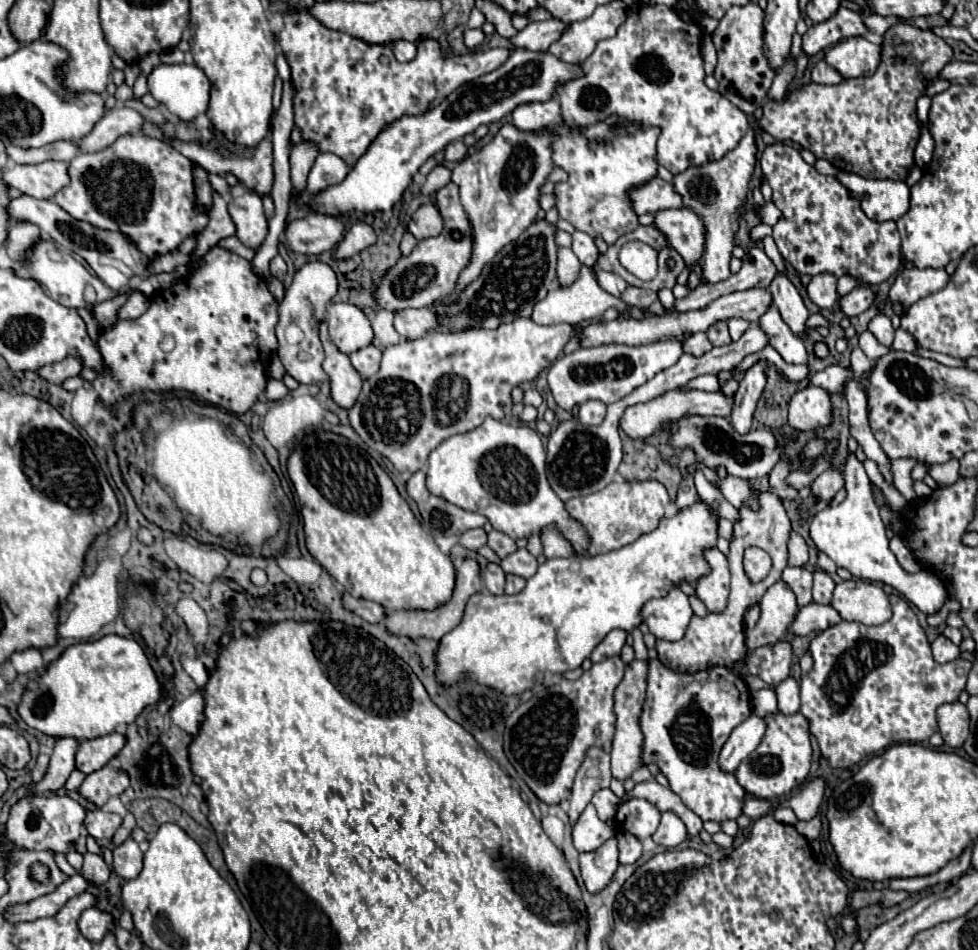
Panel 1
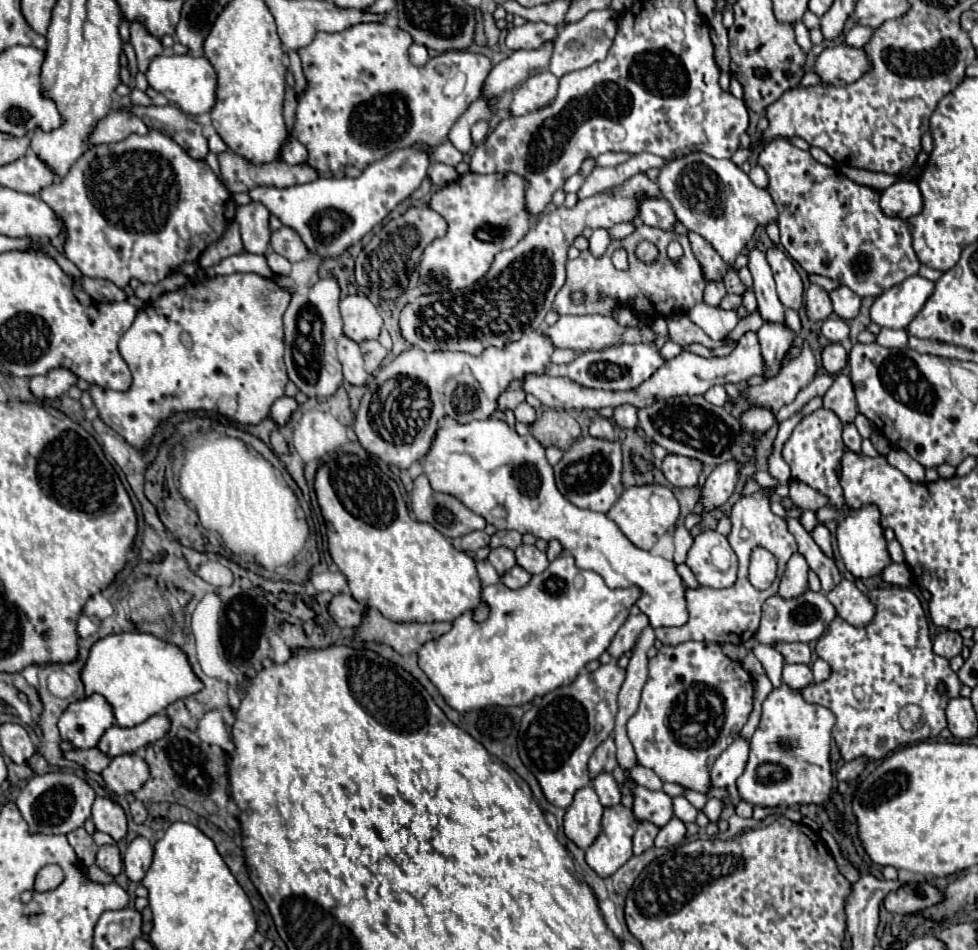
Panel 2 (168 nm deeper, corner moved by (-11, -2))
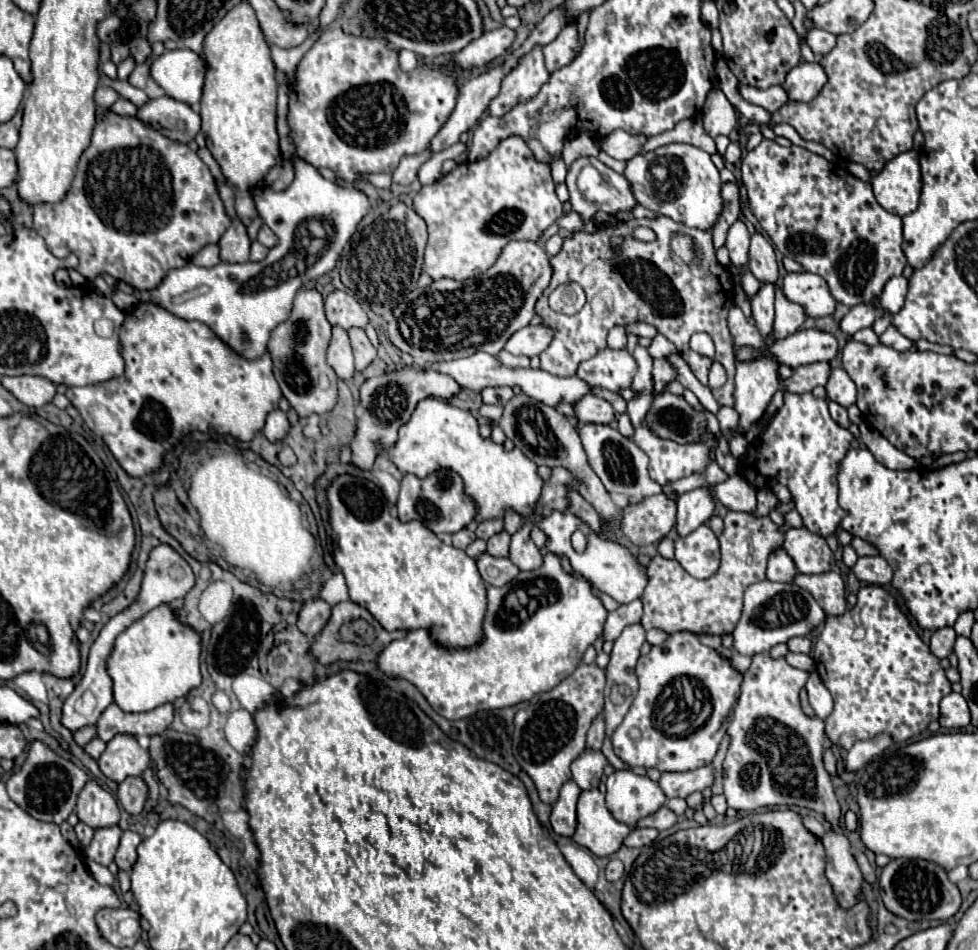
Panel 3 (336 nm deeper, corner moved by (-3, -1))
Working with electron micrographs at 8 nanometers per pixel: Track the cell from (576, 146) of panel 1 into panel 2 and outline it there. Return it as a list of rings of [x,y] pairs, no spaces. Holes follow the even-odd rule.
[[[550,71],[532,73],[512,95],[510,115],[526,115],[554,101],[558,77]]]

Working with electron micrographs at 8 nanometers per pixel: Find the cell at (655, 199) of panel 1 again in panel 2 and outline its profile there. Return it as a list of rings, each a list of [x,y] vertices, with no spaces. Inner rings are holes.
[[[638,173],[604,195],[580,199],[572,209],[566,209],[564,205],[548,209],[542,215],[542,221],[530,229],[518,245],[496,255],[490,271],[474,283],[474,287],[420,295],[408,303],[402,309],[398,323],[402,337],[422,351],[462,351],[468,355],[480,355],[490,345],[506,347],[506,343],[520,339],[524,331],[540,329],[544,315],[552,307],[554,295],[564,285],[566,251],[574,237],[586,227],[610,229],[616,223],[634,219],[642,195],[658,197],[660,191],[654,181]]]

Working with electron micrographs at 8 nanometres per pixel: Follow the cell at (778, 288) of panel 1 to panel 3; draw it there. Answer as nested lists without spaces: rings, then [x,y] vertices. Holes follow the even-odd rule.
[[[754,234],[752,236],[748,268],[762,284],[776,284],[778,278],[780,278],[778,260],[776,260],[776,254],[774,254],[774,248],[762,234]]]

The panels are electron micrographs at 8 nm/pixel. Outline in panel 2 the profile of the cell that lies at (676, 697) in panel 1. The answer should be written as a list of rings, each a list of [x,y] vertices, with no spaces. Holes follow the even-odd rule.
[[[686,641],[678,645],[662,645],[658,655],[648,661],[648,681],[642,691],[642,701],[628,721],[628,737],[636,749],[638,763],[652,769],[662,781],[706,793],[710,789],[710,767],[748,721],[752,713],[752,697],[752,677],[738,661],[726,657],[718,643]]]

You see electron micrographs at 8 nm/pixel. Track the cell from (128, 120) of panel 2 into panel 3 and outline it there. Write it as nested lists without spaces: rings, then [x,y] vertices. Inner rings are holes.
[[[122,98],[116,104],[112,104],[108,110],[118,114],[118,116],[134,116],[136,114],[136,106],[132,102],[128,102],[128,100],[122,100]]]

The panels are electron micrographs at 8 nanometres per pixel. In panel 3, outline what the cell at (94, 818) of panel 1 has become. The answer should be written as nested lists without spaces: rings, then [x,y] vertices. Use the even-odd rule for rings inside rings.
[[[90,780],[82,788],[82,792],[78,796],[78,804],[76,804],[76,814],[78,814],[80,822],[88,824],[94,830],[112,828],[120,820],[118,802],[114,800],[112,794],[108,794],[104,788],[100,788],[94,780]]]

